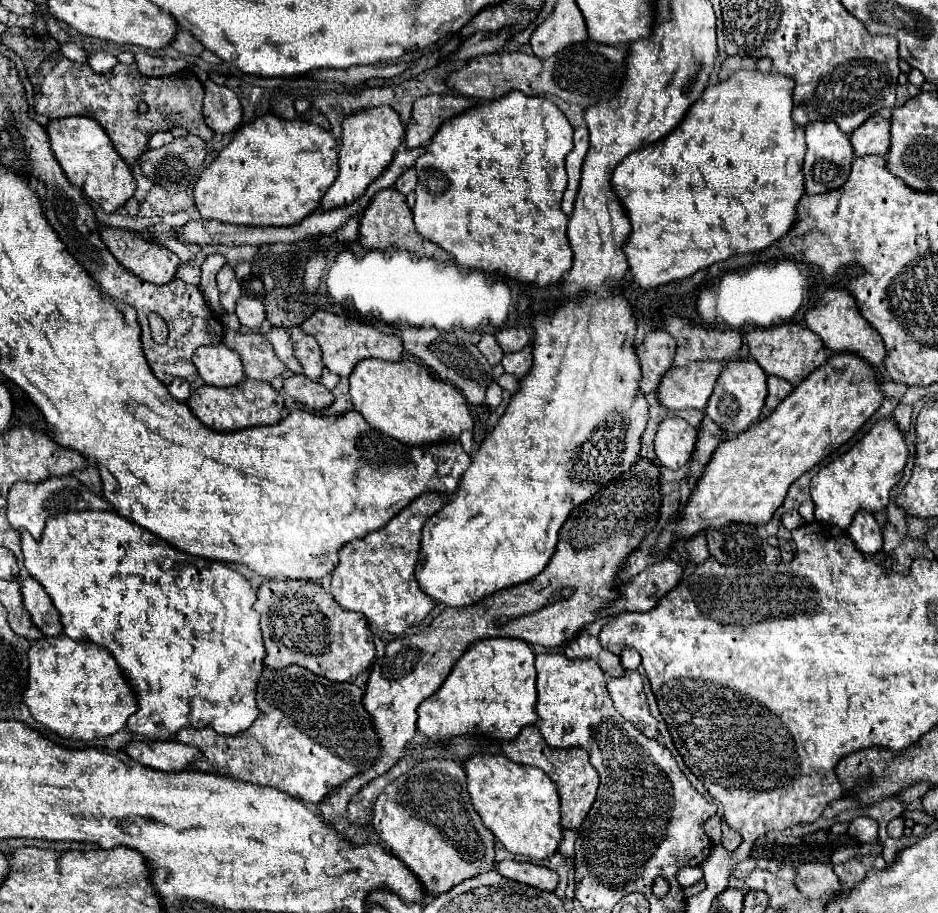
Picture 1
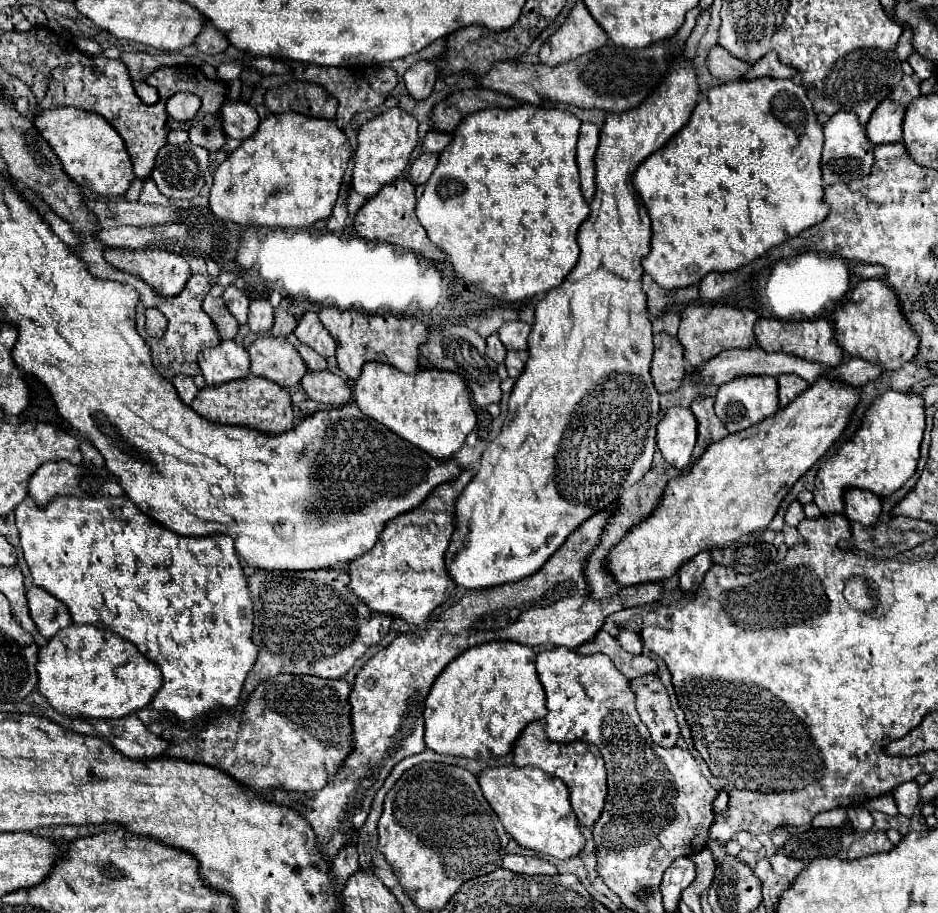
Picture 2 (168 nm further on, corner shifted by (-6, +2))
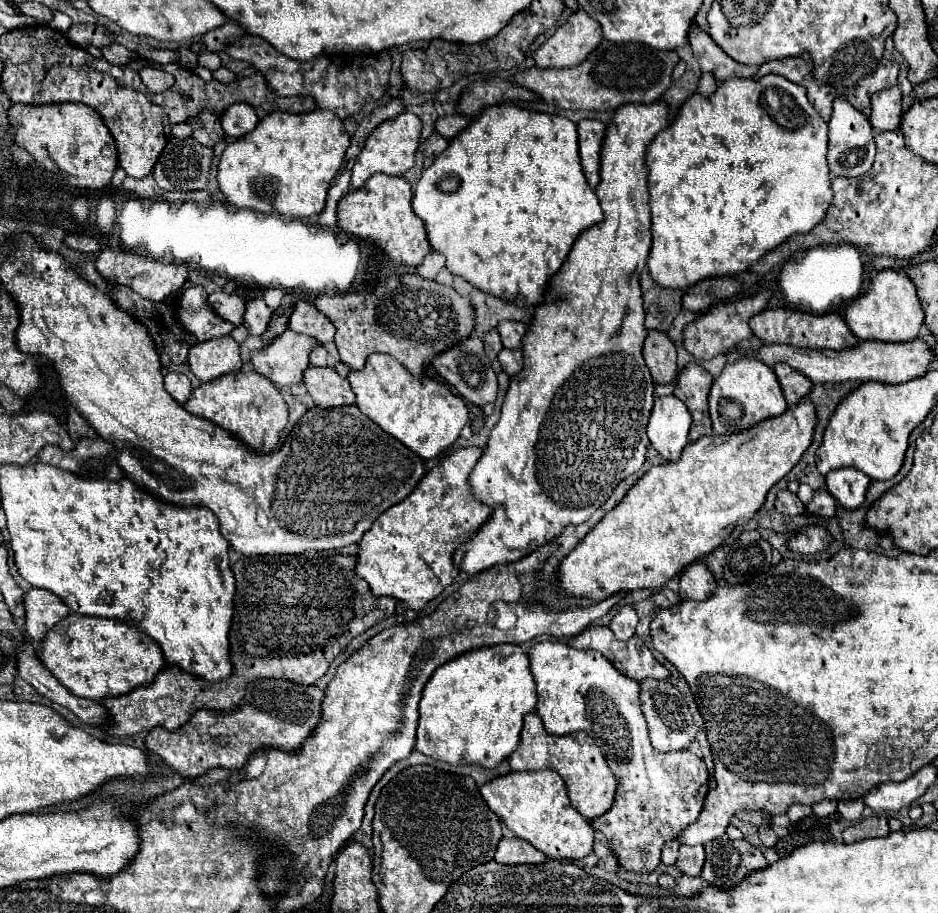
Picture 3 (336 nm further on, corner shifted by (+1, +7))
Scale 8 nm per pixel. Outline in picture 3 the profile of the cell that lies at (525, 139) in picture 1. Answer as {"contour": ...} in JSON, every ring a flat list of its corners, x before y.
{"contour":[[509,104,485,108,481,116,477,116,463,132,459,132,459,136,455,136,455,140,451,140,449,148,435,158,435,162,423,172,421,180,417,182,417,188,413,192,413,210,425,222,429,244,433,250,437,250,445,256,445,260,447,260,445,266,451,274,465,278,481,292,493,294,493,296,509,300,509,302,515,302,519,296,523,296,525,302,531,306,543,304,551,278,559,272,561,264,565,262,565,258,567,258,569,250,573,248,575,240,579,238,579,234,603,220,603,210,599,206,597,194,593,188,589,188,587,178,583,176,583,166,581,166,579,146,577,146,577,126,563,116,529,112,529,110,523,110,517,106,509,106]]}

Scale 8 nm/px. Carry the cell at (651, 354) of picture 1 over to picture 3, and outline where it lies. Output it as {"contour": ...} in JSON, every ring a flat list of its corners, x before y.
{"contour":[[651,330,645,338,643,358,657,384,669,384,677,378,677,352,667,334]]}

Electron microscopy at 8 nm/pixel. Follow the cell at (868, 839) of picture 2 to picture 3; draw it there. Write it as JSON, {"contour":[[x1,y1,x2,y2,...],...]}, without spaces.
{"contour":[[871,816,871,818,863,818,857,824,845,828,843,842,851,844,863,838,875,838,875,836,887,836,887,834,889,834,887,816]]}

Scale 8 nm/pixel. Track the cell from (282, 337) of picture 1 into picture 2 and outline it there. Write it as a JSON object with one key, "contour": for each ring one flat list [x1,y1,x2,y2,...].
{"contour":[[290,335,288,341,298,349,300,357,304,359,304,363,306,363,306,367,308,367,310,371,326,371,326,359,324,359,324,357,320,357,320,355,318,355,316,351,312,351,308,345,300,343,294,335]]}

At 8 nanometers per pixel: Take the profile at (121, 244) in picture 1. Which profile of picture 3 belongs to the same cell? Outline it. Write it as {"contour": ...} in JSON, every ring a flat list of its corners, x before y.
{"contour":[[127,250,99,252,99,256,95,260,95,268,107,282,129,286,133,292,137,292,139,296,143,296,145,300,151,300,151,302,163,302,163,300,179,294,187,282,187,266,185,264,179,264,179,266,161,264,153,258,145,258,135,252,127,252]]}

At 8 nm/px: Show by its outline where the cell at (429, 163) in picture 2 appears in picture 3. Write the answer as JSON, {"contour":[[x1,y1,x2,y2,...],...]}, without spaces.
{"contour":[[433,132,433,134,423,142,423,154,437,158,437,156,447,148,447,144,449,144,449,140,447,140,445,136,439,136,437,132]]}

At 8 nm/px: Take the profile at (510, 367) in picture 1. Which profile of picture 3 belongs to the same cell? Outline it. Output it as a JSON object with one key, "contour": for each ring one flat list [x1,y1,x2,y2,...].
{"contour":[[503,348,497,358,499,358,501,366,503,366,503,372,507,372,509,376,515,376,521,370,521,366,523,366,521,350,507,350,507,348]]}

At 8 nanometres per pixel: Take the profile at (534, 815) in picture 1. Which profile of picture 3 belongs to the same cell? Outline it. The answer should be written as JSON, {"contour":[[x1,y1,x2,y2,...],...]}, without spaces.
{"contour":[[529,770,529,772,511,772,507,776,499,776,487,784,481,786,481,794,487,802,487,806,507,824,507,828,527,842,531,842,537,850,547,854,547,858,555,860,581,860,593,852,593,840,595,832,591,828,591,822,583,818,569,802,565,782,559,778,553,770]]}

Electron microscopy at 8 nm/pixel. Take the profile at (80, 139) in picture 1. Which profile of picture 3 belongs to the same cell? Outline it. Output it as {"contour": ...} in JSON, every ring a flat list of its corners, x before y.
{"contour":[[13,104,7,118,15,130,15,142,27,150,41,168,79,176,81,188,97,190,109,186,117,170,117,148,107,126,93,108,85,104]]}

